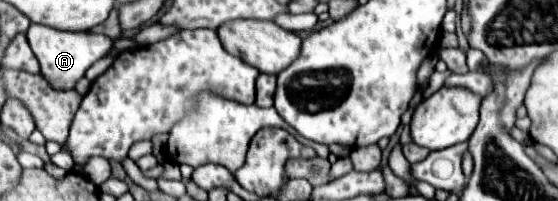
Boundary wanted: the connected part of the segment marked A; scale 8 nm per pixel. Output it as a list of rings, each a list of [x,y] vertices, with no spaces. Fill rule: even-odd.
[[[30,24],[26,38],[40,62],[42,76],[48,80],[48,84],[54,90],[74,90],[78,80],[82,80],[82,76],[86,74],[86,70],[96,60],[104,58],[112,48],[112,40],[106,36],[90,34],[90,32],[64,32],[64,30],[56,30],[40,24]]]

